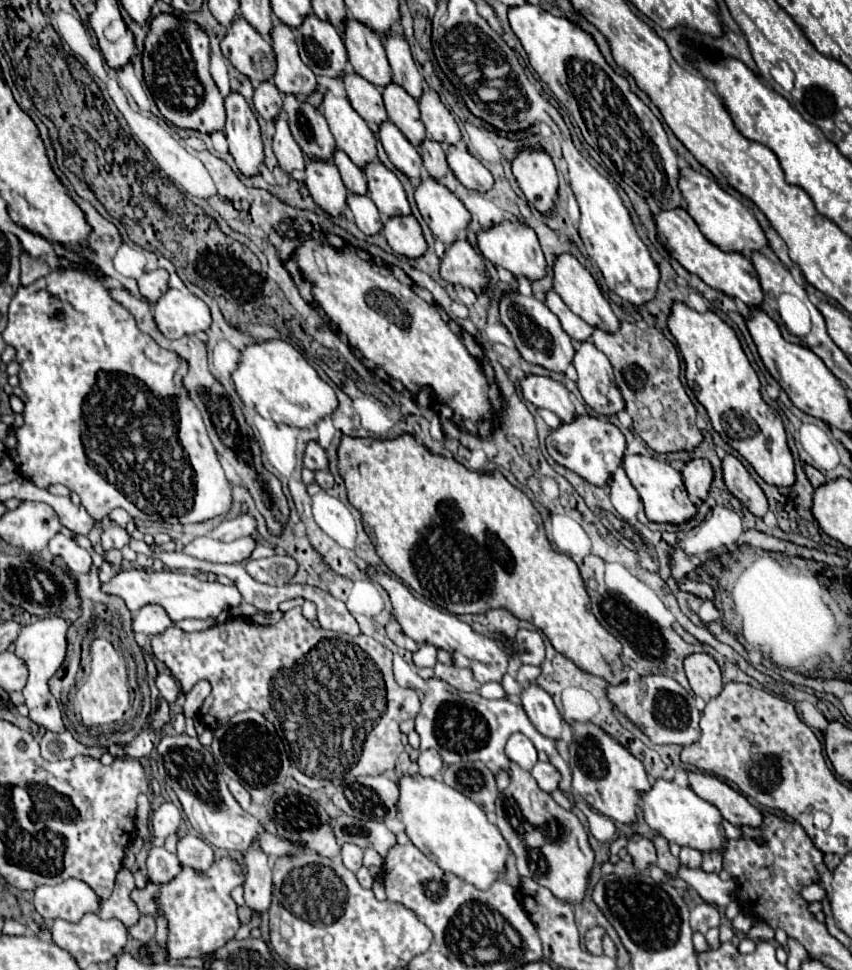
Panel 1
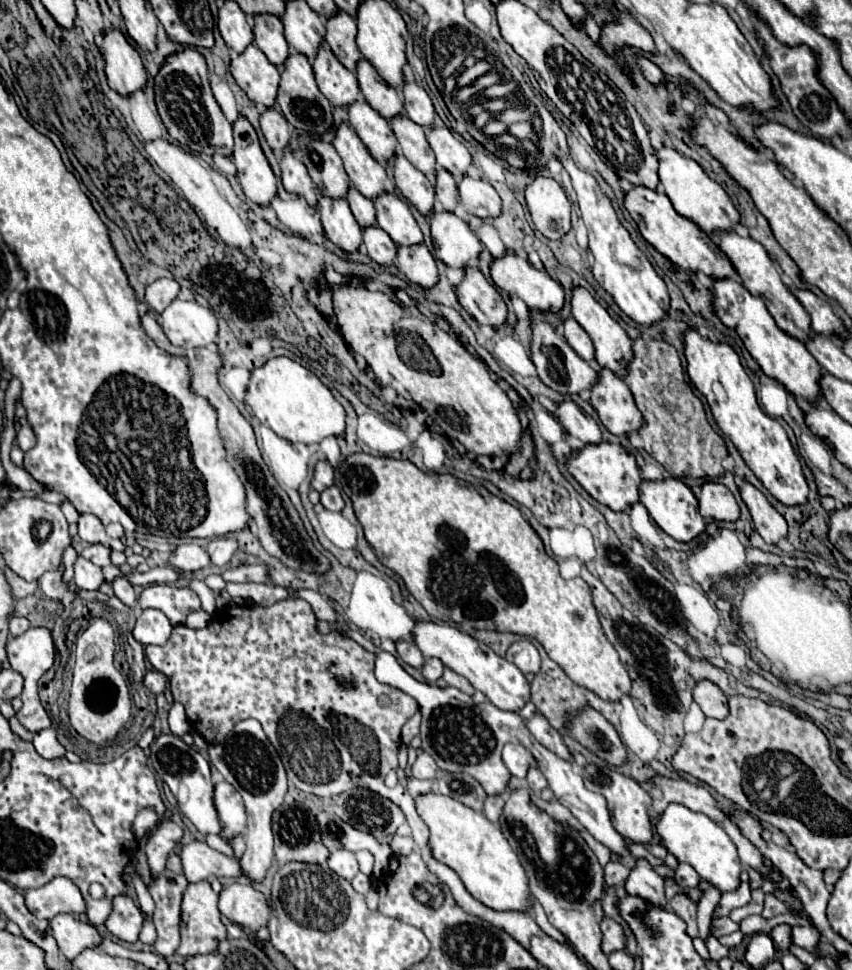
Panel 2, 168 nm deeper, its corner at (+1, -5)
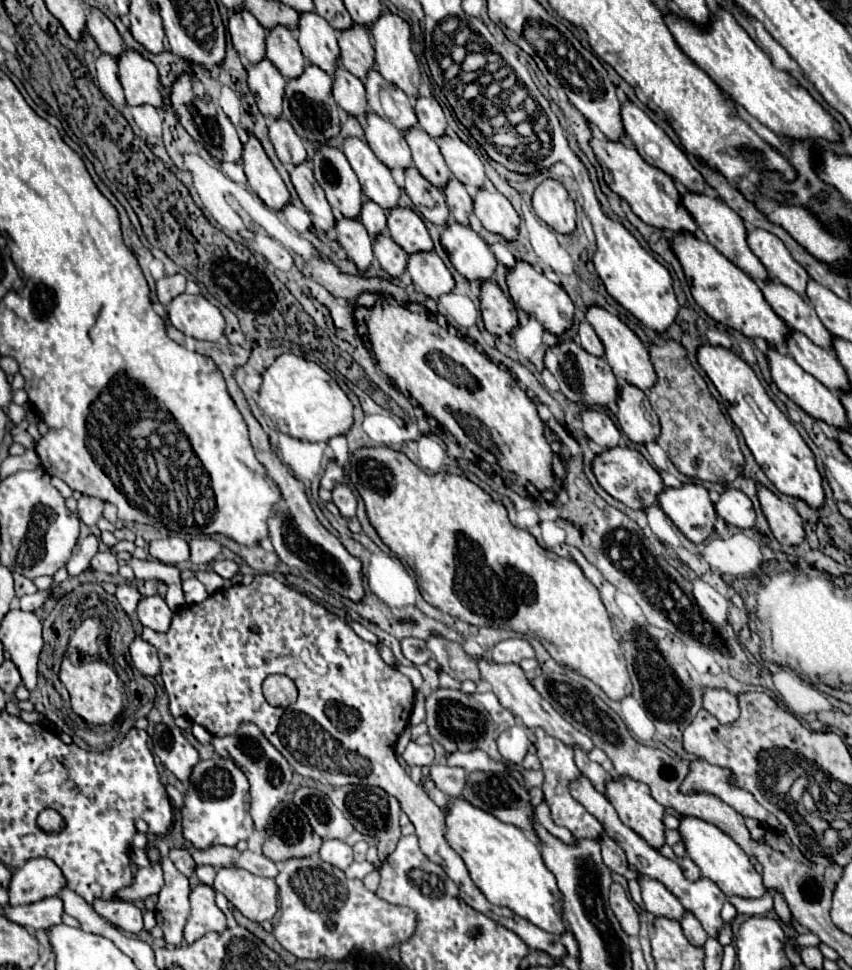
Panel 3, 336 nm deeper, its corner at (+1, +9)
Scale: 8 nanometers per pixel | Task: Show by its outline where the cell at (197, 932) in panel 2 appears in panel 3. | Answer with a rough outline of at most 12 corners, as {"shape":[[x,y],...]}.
{"shape":[[214,888],[190,890],[188,944],[206,932],[222,932],[226,916],[214,902]]}

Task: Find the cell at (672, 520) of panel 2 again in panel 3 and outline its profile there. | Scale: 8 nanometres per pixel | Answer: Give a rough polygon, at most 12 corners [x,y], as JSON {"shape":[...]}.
{"shape":[[702,484],[664,488],[658,504],[688,540],[714,532]]}

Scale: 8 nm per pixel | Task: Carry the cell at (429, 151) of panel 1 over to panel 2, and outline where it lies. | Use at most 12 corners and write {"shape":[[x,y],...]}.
{"shape":[[446,170],[436,174],[438,210],[454,212],[456,180]]}

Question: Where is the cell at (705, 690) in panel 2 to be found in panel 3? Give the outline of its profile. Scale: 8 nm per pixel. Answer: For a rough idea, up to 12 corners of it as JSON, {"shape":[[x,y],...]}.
{"shape":[[706,688],[702,702],[722,724],[740,714],[736,696]]}

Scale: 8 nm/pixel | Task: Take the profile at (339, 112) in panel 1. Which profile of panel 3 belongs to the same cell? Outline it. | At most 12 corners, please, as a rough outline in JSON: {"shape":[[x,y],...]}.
{"shape":[[356,136],[342,152],[364,196],[394,208],[400,188],[390,168]]}

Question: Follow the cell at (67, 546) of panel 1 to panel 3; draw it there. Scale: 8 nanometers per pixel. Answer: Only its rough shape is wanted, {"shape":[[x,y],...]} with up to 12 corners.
{"shape":[[110,550],[98,552],[90,566],[96,572],[118,574],[118,562]]}

